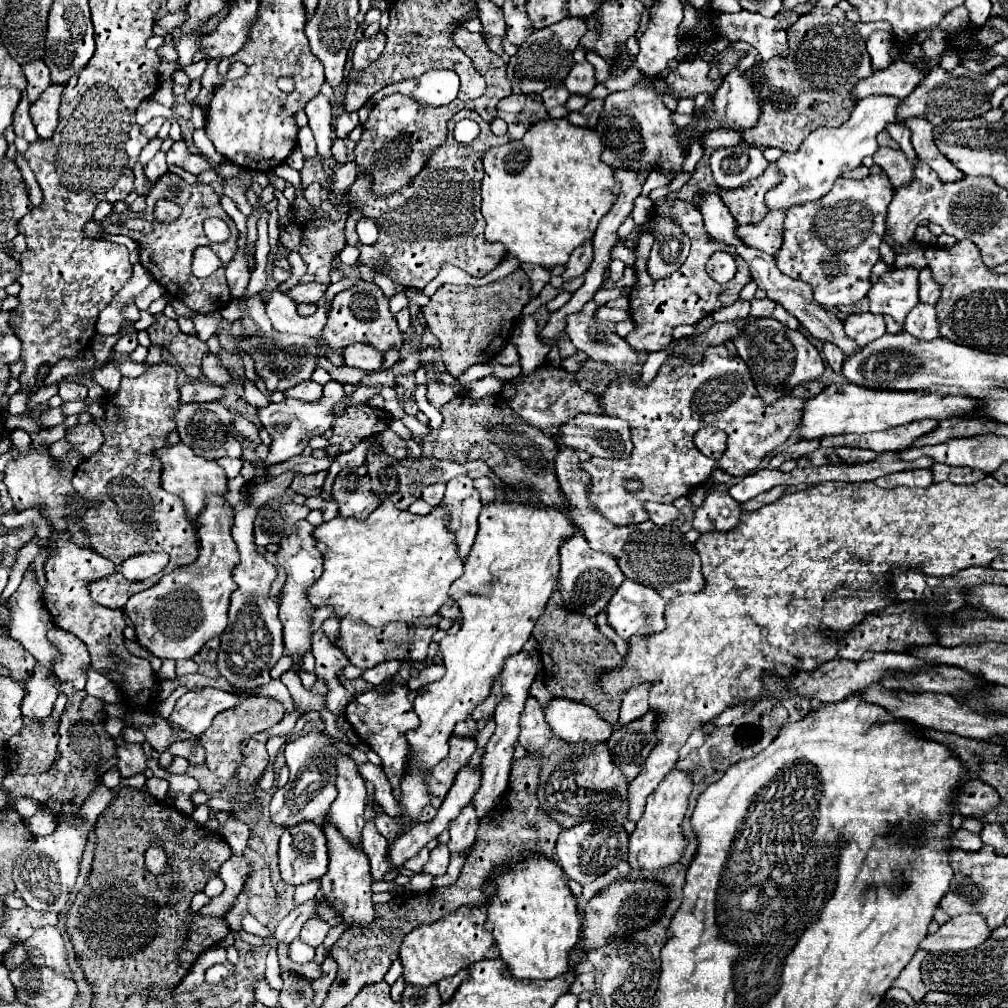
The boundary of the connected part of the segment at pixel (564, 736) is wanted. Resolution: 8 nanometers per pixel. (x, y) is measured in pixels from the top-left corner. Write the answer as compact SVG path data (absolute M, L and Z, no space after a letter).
M555 698L545 708L545 720L553 734L569 744L603 744L613 734L613 726L593 712L593 708L565 698Z

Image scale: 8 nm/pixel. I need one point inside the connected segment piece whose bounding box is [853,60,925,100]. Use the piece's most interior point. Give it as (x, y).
(898, 80)

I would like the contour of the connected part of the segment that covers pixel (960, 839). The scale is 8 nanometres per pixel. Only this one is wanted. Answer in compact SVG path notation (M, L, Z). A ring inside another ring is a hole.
M959 828L951 840L951 846L961 848L961 850L979 850L983 846L983 842L977 834L971 834L971 832Z

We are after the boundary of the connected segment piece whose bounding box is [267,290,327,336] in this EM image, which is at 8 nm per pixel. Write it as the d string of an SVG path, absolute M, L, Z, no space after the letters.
M273 290L267 296L267 316L271 318L271 324L277 332L307 334L307 336L317 336L327 320L323 304L317 308L315 314L301 316L297 312L297 304L279 290Z

